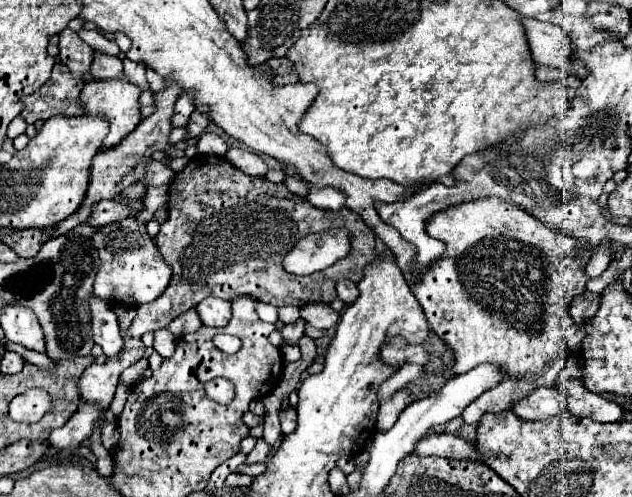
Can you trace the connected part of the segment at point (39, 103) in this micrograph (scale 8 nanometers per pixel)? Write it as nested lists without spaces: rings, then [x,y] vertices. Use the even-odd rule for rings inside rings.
[[[56,64],[52,68],[52,76],[36,90],[34,94],[26,96],[22,118],[28,124],[34,124],[36,120],[48,120],[52,116],[78,116],[83,114],[79,103],[82,86],[90,82],[90,72],[84,74],[84,78],[72,76],[68,66]]]

